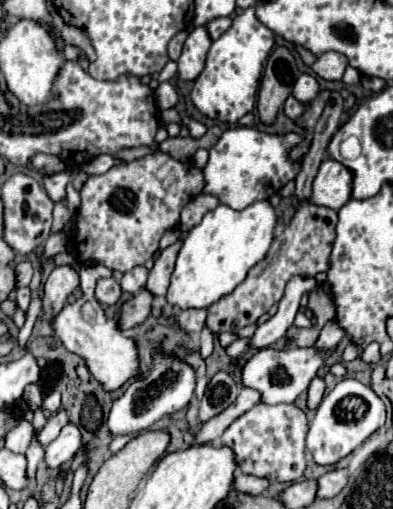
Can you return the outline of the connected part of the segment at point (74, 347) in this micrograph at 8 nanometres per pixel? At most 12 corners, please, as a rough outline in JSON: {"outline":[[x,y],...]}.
{"outline":[[99,263],[79,271],[81,297],[53,331],[105,391],[141,377],[137,343],[107,319]]}

